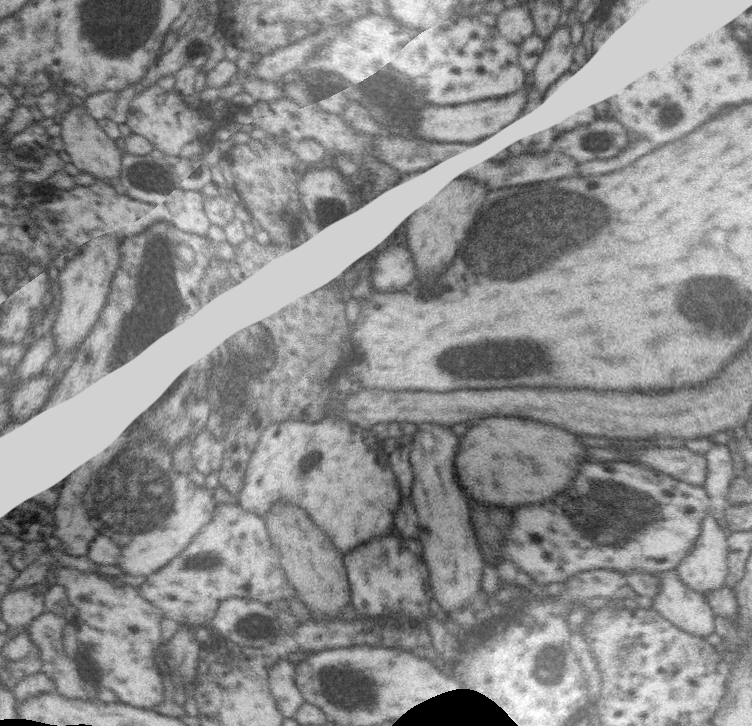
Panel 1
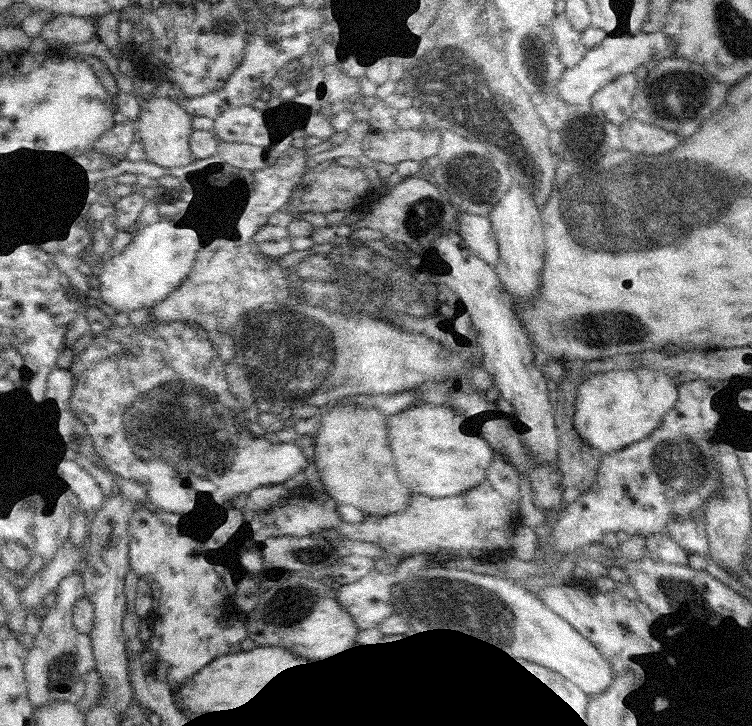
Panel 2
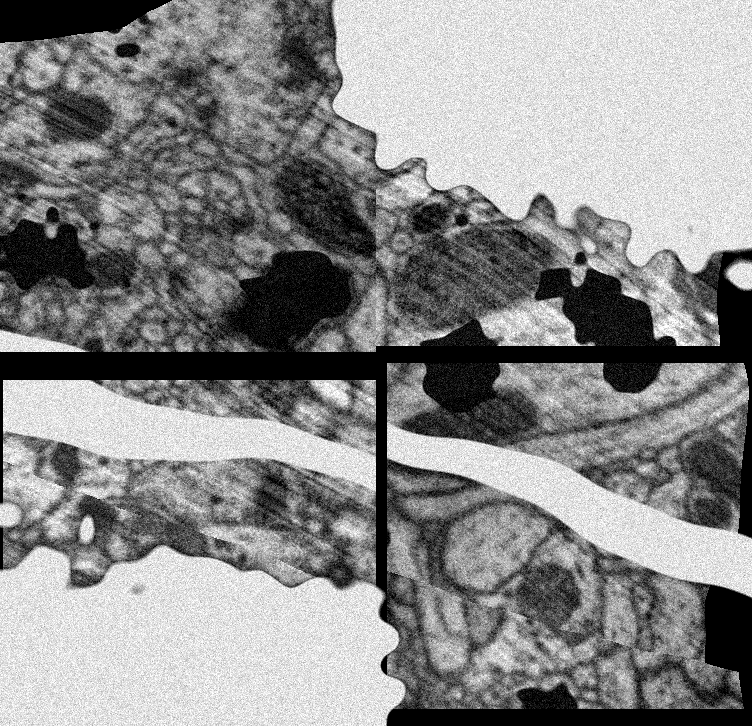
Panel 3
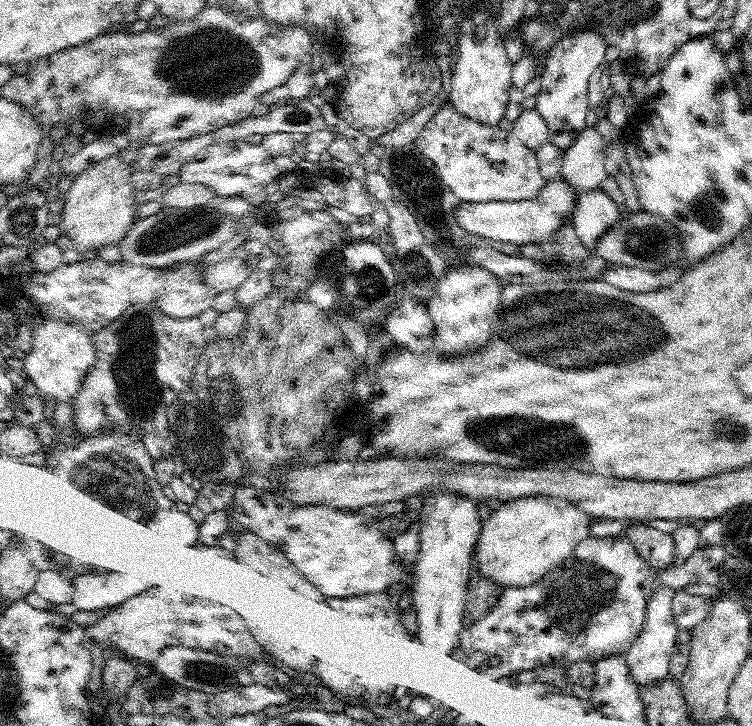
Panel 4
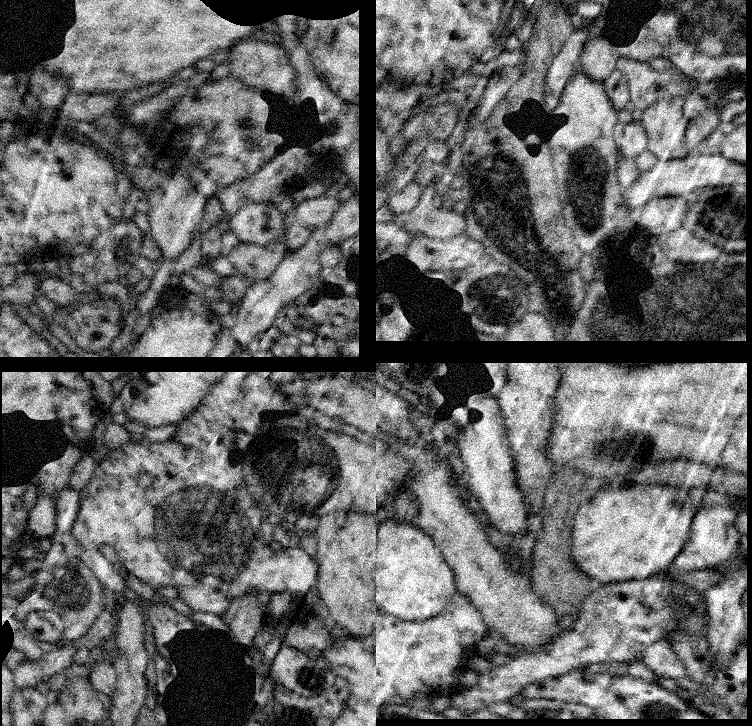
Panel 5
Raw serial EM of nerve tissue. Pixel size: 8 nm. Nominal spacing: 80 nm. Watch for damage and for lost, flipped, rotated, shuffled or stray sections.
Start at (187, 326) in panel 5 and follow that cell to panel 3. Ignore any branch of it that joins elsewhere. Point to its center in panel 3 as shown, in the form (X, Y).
(36, 484)

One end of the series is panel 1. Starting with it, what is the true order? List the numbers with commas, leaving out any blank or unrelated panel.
1, 4, 3, 2, 5

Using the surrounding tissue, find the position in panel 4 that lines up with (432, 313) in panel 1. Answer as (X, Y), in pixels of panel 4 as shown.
(463, 375)

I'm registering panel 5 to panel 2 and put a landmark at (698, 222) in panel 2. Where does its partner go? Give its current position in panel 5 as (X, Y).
(735, 320)

